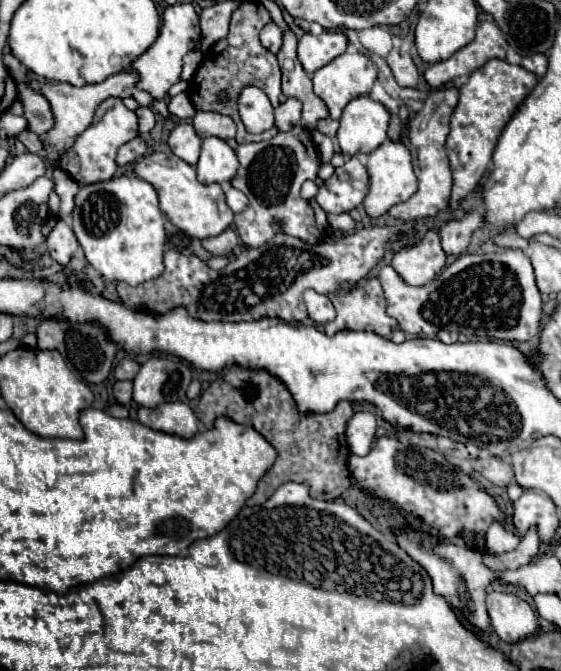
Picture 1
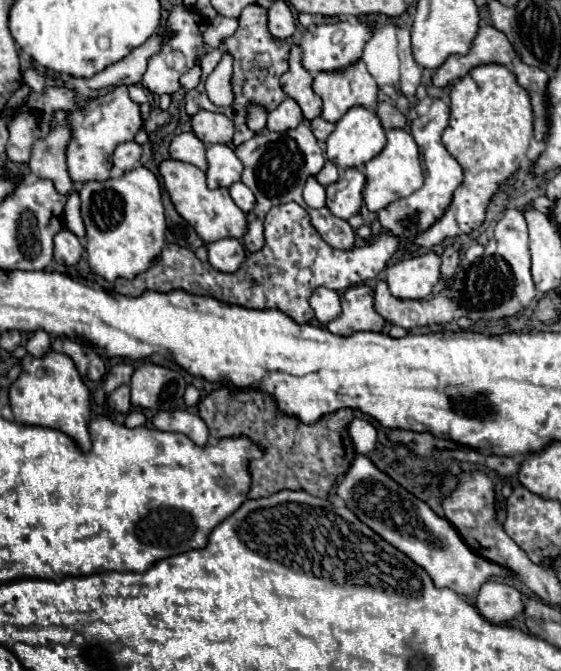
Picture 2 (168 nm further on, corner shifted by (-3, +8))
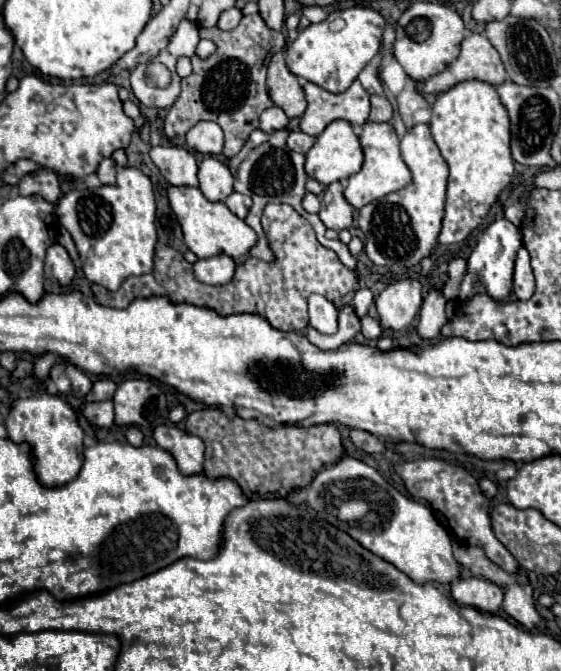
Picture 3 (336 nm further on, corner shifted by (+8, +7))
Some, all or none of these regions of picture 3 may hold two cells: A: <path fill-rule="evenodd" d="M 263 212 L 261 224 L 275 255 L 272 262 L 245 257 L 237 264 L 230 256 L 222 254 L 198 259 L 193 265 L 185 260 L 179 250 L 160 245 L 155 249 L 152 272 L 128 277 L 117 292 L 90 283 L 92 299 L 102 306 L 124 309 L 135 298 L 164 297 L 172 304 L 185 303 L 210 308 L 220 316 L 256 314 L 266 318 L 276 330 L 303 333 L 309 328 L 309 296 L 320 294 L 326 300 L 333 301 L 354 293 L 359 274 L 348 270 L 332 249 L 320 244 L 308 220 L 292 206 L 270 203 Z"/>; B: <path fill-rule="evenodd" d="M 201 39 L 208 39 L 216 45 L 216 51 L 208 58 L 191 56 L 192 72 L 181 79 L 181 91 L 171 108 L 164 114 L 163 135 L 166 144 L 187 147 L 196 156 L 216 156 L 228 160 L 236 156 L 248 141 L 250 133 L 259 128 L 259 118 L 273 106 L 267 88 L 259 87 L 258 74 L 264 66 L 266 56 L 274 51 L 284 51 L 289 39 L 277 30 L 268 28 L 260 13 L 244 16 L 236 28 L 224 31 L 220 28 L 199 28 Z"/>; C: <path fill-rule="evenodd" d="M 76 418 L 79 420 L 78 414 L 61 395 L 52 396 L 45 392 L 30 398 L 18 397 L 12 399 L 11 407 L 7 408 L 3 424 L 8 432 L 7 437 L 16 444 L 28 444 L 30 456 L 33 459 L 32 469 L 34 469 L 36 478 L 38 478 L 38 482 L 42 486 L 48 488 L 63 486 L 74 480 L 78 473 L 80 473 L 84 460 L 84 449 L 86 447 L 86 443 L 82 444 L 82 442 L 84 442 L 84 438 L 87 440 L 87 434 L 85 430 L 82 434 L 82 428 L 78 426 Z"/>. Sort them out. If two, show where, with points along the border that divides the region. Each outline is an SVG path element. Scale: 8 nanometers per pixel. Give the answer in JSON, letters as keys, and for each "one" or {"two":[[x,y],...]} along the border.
{"A":{"two":[[237,264],[231,279],[223,285],[212,285],[200,281],[193,275],[193,265]]},"B":{"two":[[185,146],[185,134],[198,121],[213,121],[223,133],[221,155]]},"C":"one"}

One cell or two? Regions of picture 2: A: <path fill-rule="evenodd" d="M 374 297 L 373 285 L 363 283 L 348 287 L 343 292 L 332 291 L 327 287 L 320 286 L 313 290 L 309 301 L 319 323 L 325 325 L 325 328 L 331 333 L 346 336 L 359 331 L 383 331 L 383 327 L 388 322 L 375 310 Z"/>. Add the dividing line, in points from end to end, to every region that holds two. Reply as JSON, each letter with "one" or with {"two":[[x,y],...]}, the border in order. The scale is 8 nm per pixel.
{"A":{"two":[[340,292],[340,313],[325,325]]}}

